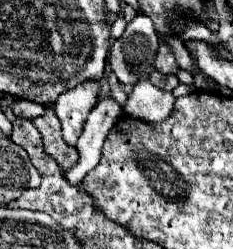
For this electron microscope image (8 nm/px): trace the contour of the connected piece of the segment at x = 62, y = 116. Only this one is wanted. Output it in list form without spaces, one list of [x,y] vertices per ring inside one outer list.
[[[91,79],[91,81],[85,81],[83,85],[77,85],[75,89],[69,89],[67,93],[61,93],[59,99],[55,101],[53,109],[61,121],[63,137],[69,145],[77,143],[89,111],[99,101],[99,89],[101,89],[101,83]]]

